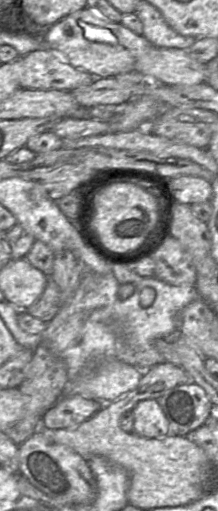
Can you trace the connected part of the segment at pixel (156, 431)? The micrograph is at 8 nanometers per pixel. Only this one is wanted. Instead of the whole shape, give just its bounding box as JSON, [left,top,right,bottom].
[132,399,170,439]

